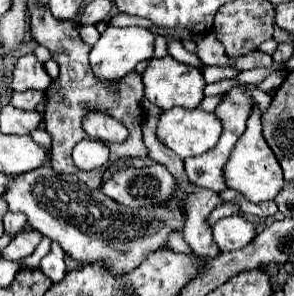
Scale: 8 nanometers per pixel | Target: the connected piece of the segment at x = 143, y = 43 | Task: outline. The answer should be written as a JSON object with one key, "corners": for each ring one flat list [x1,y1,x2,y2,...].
{"corners":[[108,25,106,31,100,35,100,39,96,41,96,45,90,51,90,65,92,71,96,73,96,77,100,79,120,79,126,73,134,71,134,67,144,61,144,59,152,59,154,53,154,33,144,29,144,27,114,27]]}

